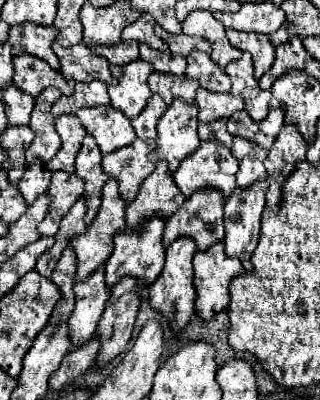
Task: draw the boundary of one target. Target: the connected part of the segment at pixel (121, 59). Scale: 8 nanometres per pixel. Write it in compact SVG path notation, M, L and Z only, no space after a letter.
M119 42L113 46L89 46L91 52L105 56L109 60L109 64L127 64L131 60L139 58L139 48L137 42Z

